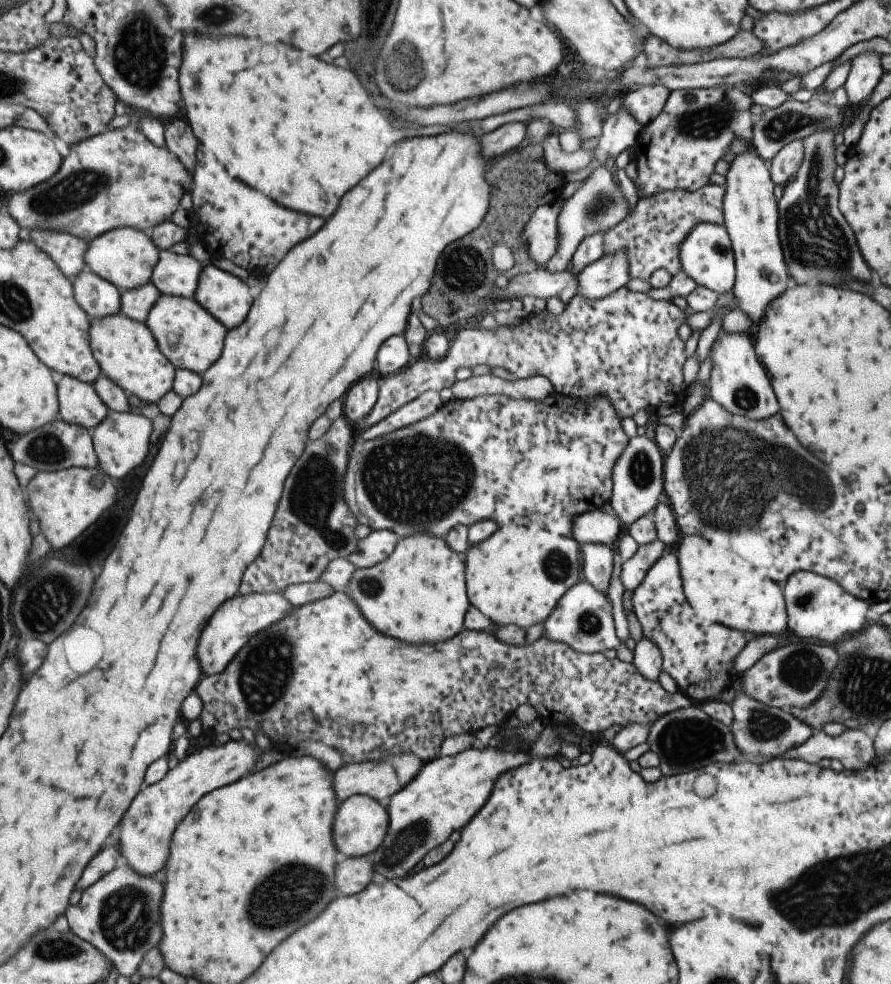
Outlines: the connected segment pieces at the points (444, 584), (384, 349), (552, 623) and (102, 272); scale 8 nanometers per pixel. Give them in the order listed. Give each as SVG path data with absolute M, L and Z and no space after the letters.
M413 534L398 540L395 548L383 561L370 568L357 568L345 584L346 595L353 600L357 610L365 620L371 622L375 630L391 638L409 644L435 644L455 636L461 630L461 622L471 604L467 598L464 568L467 552L455 553L447 548L443 538L429 534Z
M389 336L377 350L377 370L381 374L395 374L411 364L409 350L403 336Z
M582 579L569 590L557 602L555 609L543 622L543 634L541 637L551 642L561 642L573 648L579 654L603 653L608 649L615 649L620 642L615 635L612 622L612 608L605 594L595 590L589 582Z
M120 227L99 234L99 237L87 243L85 254L86 268L106 282L113 283L120 292L147 284L151 280L151 272L157 264L157 258L159 258L159 250L155 248L147 232L143 233L130 227Z

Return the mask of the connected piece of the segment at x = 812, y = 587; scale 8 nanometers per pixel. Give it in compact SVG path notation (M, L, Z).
M793 572L785 580L781 594L785 598L788 631L791 630L799 638L837 644L839 640L861 632L868 625L865 614L869 603L851 596L837 582L813 572Z

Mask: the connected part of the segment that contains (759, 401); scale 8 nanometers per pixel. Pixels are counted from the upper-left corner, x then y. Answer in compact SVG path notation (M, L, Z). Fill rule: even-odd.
M721 329L717 332L711 344L711 350L713 350L711 352L711 372L706 381L705 394L730 414L761 421L777 412L777 402L771 392L766 371L755 356L750 332L727 334Z

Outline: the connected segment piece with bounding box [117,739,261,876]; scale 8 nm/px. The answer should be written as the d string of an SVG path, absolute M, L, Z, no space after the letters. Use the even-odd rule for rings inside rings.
M230 740L221 746L213 746L210 741L203 742L197 752L190 752L186 758L178 762L163 776L161 782L147 786L139 798L135 798L135 806L131 806L131 814L123 818L123 826L119 828L119 863L124 862L139 876L153 876L167 860L167 850L171 842L171 834L175 826L183 820L183 816L195 806L203 794L215 790L217 786L225 786L247 774L257 762L261 750L245 740Z

